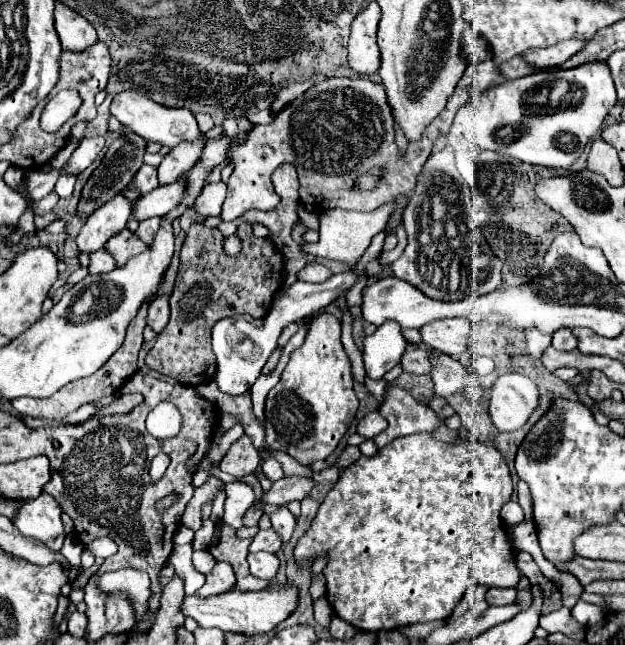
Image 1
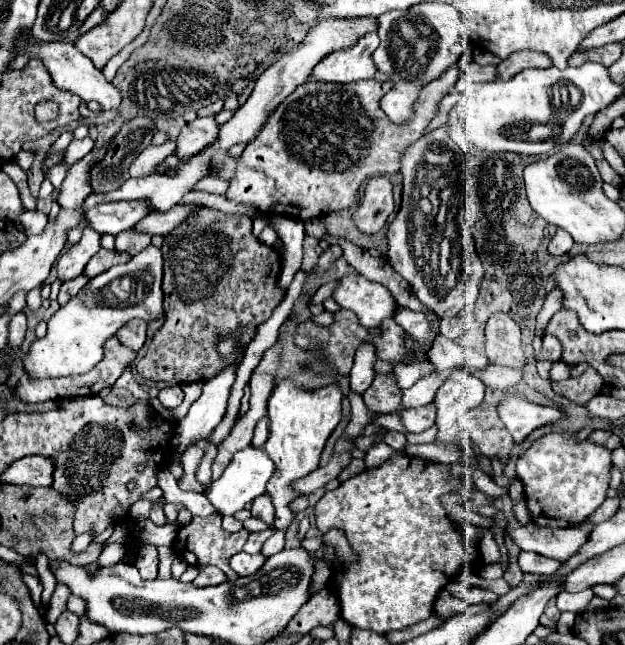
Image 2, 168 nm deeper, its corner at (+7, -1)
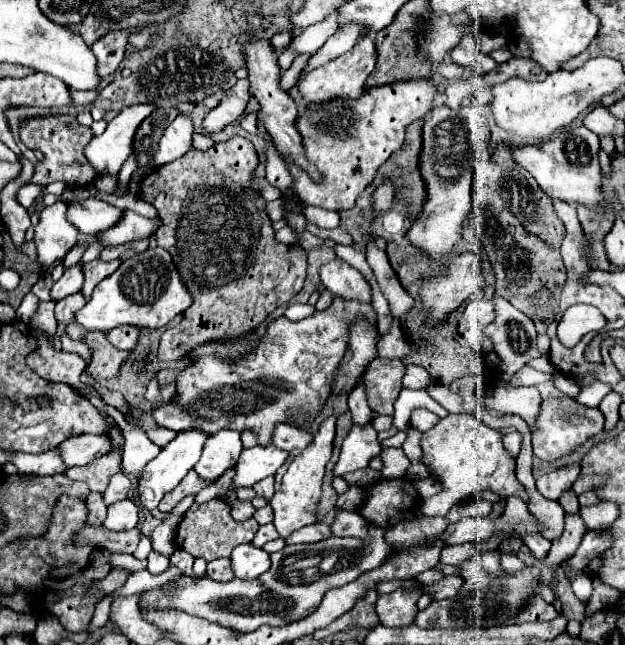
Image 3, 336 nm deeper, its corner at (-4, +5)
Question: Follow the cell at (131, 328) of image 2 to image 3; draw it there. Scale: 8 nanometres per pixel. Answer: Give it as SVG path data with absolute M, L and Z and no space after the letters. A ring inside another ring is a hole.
M117 326L115 330L105 332L107 340L119 348L119 350L131 350L137 344L137 336L139 336L139 328L135 326Z

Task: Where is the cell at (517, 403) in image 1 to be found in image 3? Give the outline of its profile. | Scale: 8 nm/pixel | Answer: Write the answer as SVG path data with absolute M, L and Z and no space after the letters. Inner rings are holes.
M573 398L543 400L541 414L539 414L539 420L537 420L537 430L535 430L533 440L531 440L533 442L533 454L539 460L545 460L545 462L559 460L563 456L571 454L573 450L577 450L579 446L583 446L595 434L599 434L603 430L603 424L605 424L605 416L599 408L581 406Z

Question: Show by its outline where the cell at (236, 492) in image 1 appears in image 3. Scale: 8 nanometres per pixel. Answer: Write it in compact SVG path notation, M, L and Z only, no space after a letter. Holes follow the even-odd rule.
M253 446L249 450L243 450L235 466L237 474L233 478L233 486L253 486L255 482L275 474L277 468L287 460L287 456L289 452L279 450L277 446Z

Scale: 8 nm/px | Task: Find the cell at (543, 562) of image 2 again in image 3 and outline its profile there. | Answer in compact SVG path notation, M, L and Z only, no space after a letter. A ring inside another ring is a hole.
M527 534L527 538L523 538L523 542L525 542L527 548L529 548L535 556L539 556L539 558L547 556L547 552L549 552L549 548L551 548L551 542L545 540L543 536L537 536L537 534Z

